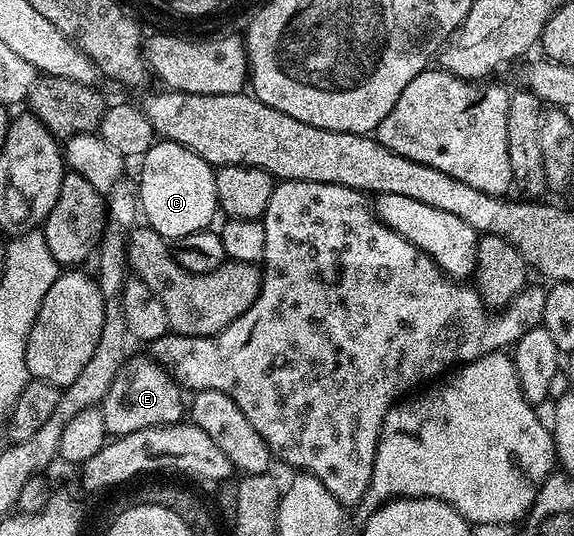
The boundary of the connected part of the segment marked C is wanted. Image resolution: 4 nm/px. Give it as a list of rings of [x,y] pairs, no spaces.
[[[157,141],[142,157],[144,163],[140,167],[140,183],[138,182],[138,207],[146,218],[147,226],[153,227],[163,239],[175,241],[178,237],[186,237],[186,233],[198,233],[209,230],[213,226],[212,218],[218,215],[216,202],[216,171],[198,153],[190,153],[177,143]]]

